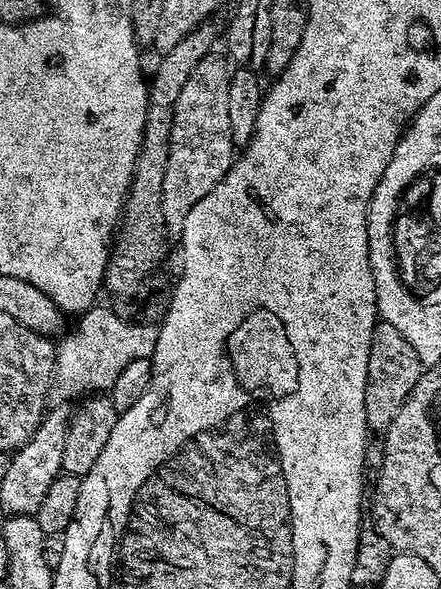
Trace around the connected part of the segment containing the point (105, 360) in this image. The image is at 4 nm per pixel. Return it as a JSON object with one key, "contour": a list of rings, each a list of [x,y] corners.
{"contour":[[[96,303],[84,313],[78,314],[76,321],[79,322],[75,330],[67,334],[64,332],[55,347],[55,373],[51,377],[49,392],[52,402],[67,403],[70,397],[79,399],[84,395],[109,391],[117,375],[121,375],[121,370],[133,363],[133,359],[145,359],[155,354],[158,328],[129,321],[114,308],[106,309],[102,303]]]}

